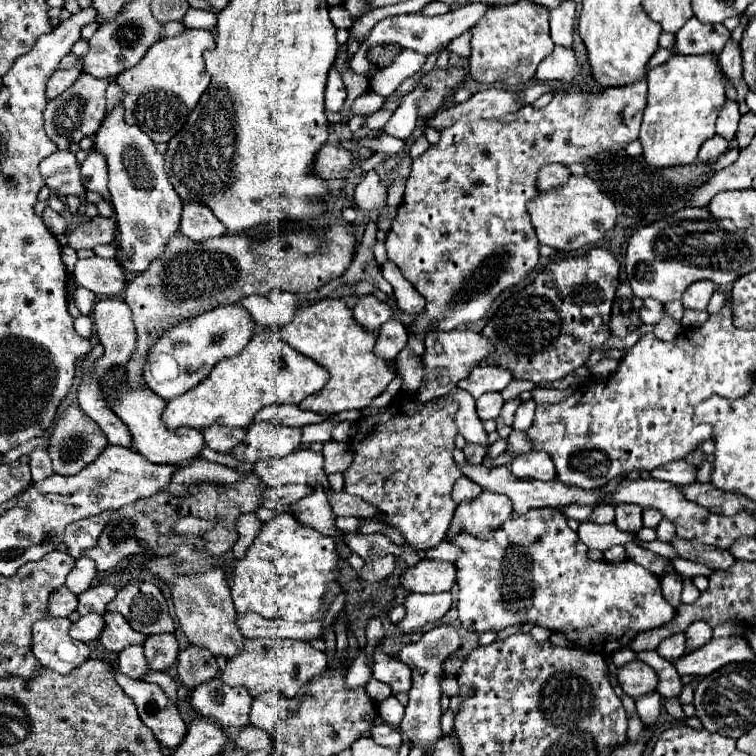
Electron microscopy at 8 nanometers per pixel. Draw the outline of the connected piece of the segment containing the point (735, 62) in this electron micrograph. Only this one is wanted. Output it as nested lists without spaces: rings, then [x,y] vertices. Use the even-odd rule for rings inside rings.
[[[728,39],[728,47],[720,53],[720,65],[724,75],[734,83],[738,91],[738,103],[744,103],[744,95],[748,91],[744,79],[742,79],[742,55],[740,55],[740,43],[734,43],[734,39]]]

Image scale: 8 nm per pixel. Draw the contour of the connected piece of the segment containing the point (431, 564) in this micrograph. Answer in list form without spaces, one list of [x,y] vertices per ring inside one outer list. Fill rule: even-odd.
[[[432,559],[418,561],[414,567],[408,567],[400,577],[400,585],[406,591],[414,593],[450,591],[454,581],[456,581],[456,565]]]

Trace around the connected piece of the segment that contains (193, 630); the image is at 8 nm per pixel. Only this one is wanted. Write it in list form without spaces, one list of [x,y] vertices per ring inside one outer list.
[[[218,563],[212,571],[204,571],[200,575],[176,577],[172,585],[172,603],[182,631],[192,645],[206,647],[212,655],[224,655],[226,659],[234,657],[242,649],[244,637],[234,623],[236,609],[226,583],[226,563]]]

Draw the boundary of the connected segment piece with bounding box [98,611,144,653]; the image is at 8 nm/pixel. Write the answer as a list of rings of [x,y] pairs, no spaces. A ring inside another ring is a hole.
[[[106,611],[104,615],[104,631],[100,633],[100,643],[108,649],[108,651],[112,651],[112,653],[118,653],[118,651],[122,651],[126,645],[134,645],[134,643],[138,643],[138,645],[142,645],[142,641],[144,641],[144,635],[142,633],[136,633],[128,623],[126,623],[126,619],[122,617],[122,615],[116,615],[114,611]]]

